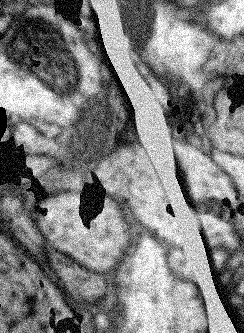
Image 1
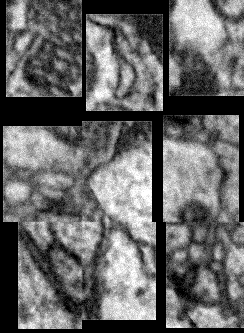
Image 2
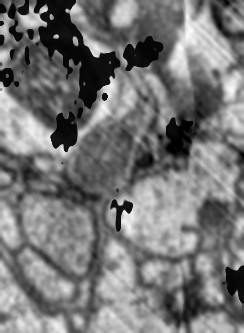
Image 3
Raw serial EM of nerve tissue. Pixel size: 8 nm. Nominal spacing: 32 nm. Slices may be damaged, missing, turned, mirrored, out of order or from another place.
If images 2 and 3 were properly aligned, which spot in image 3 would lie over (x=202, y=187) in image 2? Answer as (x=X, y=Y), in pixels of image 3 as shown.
(x=217, y=185)

